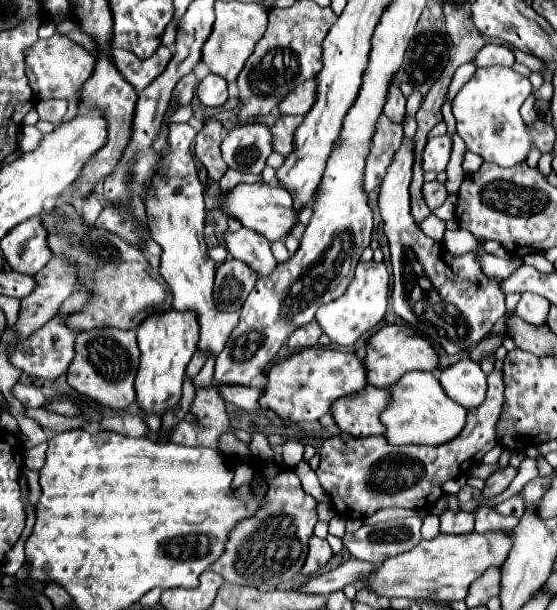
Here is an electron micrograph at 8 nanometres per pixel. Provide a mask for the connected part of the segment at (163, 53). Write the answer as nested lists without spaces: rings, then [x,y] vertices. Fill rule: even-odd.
[[[159,46],[155,54],[147,60],[139,60],[135,54],[119,48],[111,48],[107,52],[119,70],[119,74],[137,90],[141,92],[145,86],[149,86],[163,70],[167,68],[167,62],[171,60],[171,50],[167,46]]]

